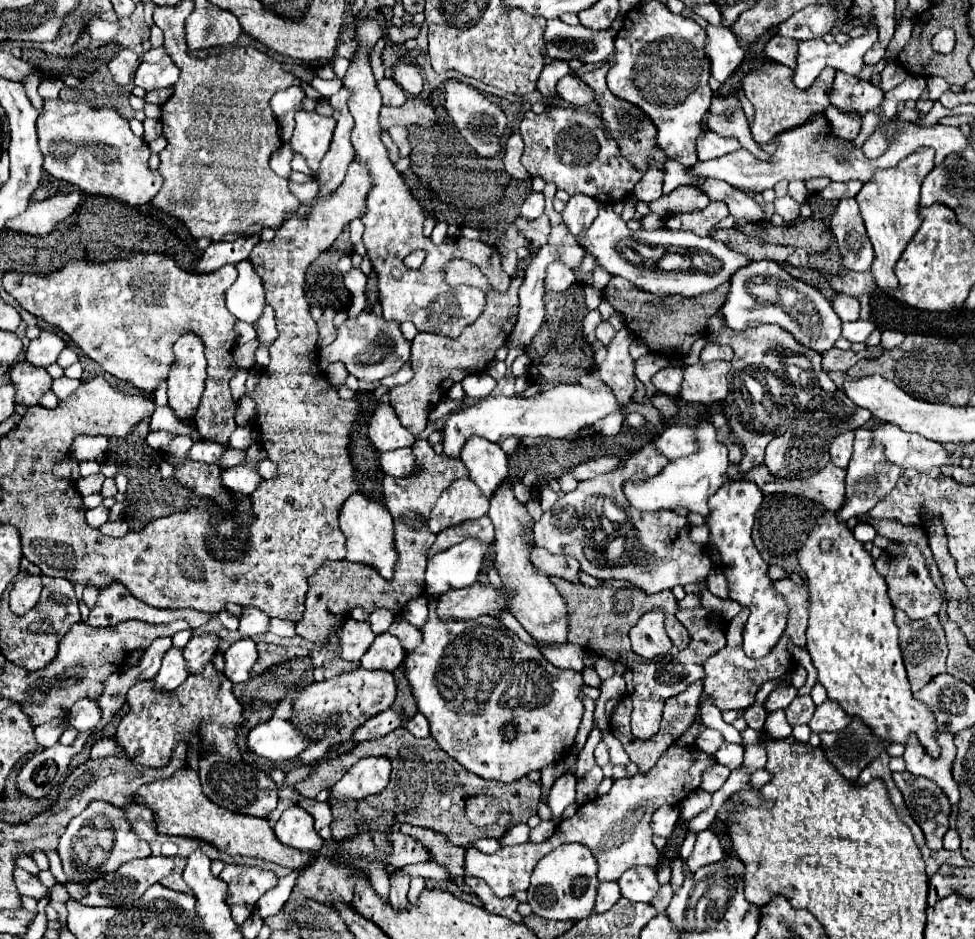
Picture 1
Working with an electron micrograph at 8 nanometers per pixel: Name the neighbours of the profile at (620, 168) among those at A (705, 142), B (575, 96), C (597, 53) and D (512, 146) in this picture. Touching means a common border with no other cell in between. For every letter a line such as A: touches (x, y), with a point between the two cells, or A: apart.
A: apart
B: touches (577, 106)
C: apart
D: touches (523, 165)

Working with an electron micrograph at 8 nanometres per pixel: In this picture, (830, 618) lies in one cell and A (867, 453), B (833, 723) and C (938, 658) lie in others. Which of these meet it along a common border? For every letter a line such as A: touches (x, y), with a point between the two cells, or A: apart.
A: touches (838, 518)
B: touches (840, 706)
C: touches (901, 652)

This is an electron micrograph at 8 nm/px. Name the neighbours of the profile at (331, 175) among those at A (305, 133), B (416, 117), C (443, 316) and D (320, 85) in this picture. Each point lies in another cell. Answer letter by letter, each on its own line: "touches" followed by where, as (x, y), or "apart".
A: touches (329, 145)
B: apart
C: touches (353, 121)
D: touches (336, 92)

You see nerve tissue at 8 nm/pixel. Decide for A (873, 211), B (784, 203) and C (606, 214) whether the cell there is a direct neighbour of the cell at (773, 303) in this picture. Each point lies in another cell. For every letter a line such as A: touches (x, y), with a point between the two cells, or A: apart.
A: apart
B: apart
C: touches (739, 268)

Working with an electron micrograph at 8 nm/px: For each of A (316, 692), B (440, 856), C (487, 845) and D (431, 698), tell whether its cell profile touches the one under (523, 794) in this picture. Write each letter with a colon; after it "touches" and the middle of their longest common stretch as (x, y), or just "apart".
A: touches (318, 762)
B: touches (429, 828)
C: touches (475, 841)
D: touches (470, 770)

